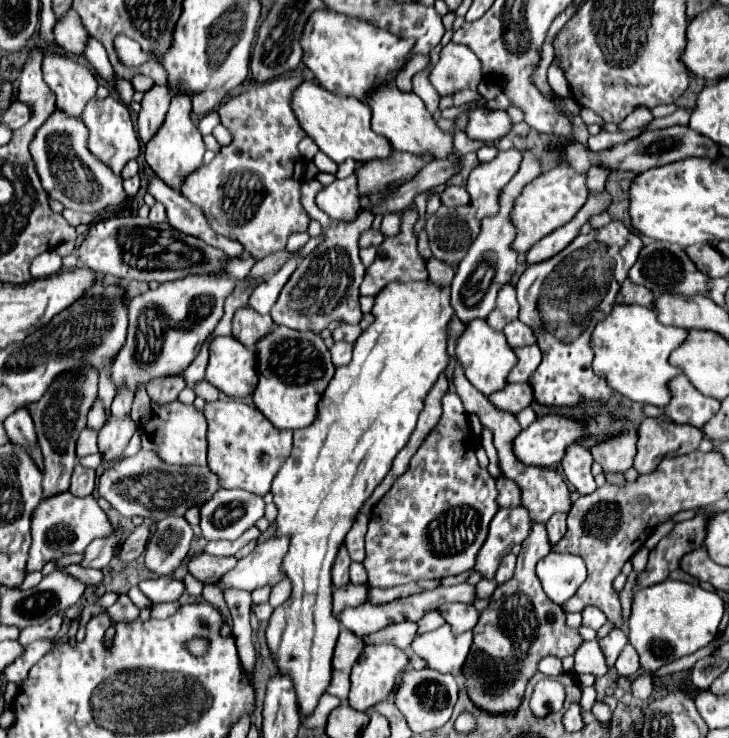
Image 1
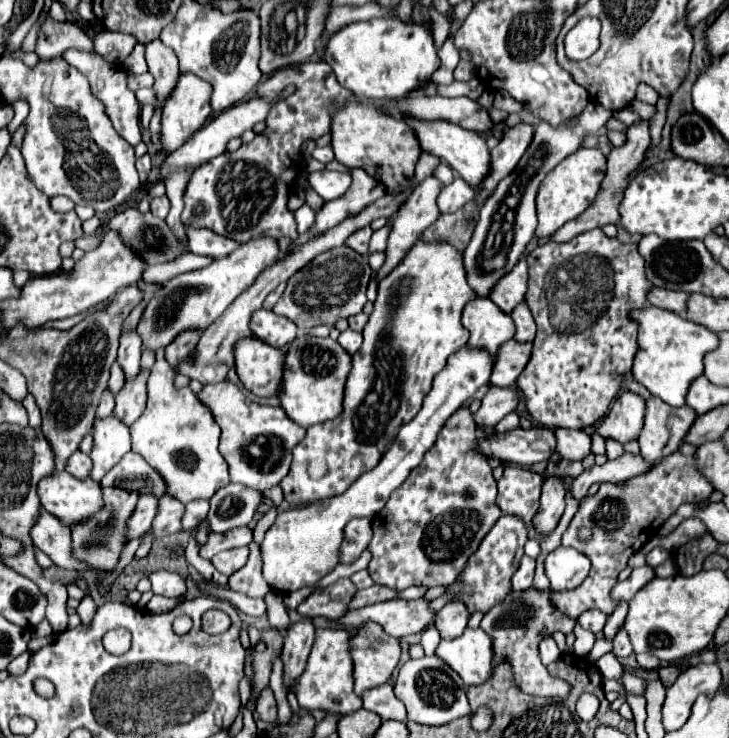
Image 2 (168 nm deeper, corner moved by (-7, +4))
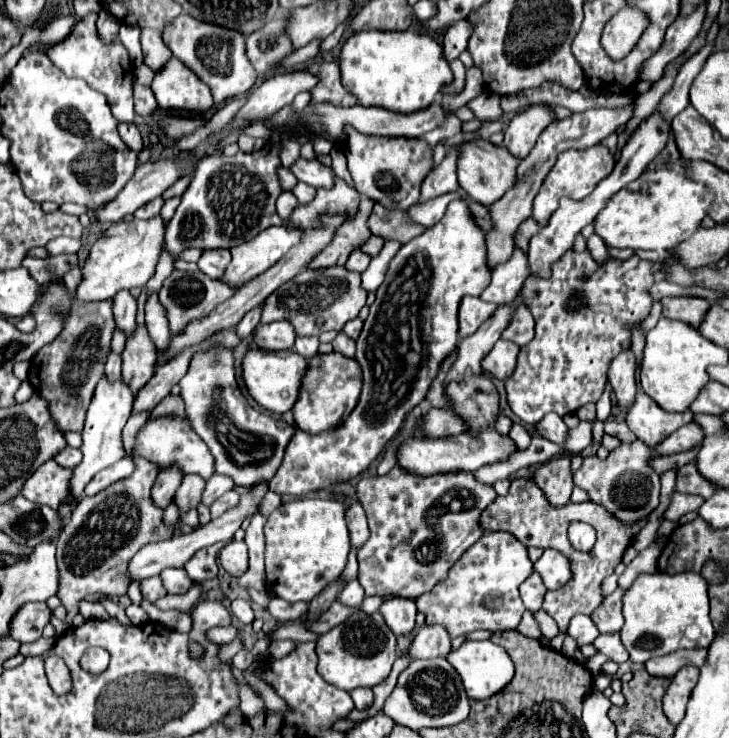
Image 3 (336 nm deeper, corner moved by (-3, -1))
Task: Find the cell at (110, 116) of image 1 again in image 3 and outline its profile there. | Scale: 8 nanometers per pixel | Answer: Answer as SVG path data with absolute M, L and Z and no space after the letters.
M94 13L82 17L72 33L48 47L48 57L50 61L66 75L66 77L82 77L86 79L86 83L104 93L106 99L108 99L108 105L112 109L112 115L118 119L118 121L126 121L126 123L132 123L136 113L134 113L134 99L132 99L132 87L134 87L134 65L132 65L132 59L126 51L126 47L120 43L120 39L112 41L112 43L102 43L98 39L98 31L96 31L96 17Z

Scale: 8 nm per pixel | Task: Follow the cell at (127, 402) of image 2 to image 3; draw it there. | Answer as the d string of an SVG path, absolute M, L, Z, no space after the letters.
M136 325L134 335L126 339L126 347L122 351L122 377L130 385L132 393L138 393L154 375L156 359L158 353L150 341L148 329L144 325Z

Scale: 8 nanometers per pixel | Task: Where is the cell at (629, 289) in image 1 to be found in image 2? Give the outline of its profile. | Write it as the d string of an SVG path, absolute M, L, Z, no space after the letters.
M650 288L648 292L648 304L676 312L680 316L684 316L686 312L686 300L688 294L686 292L672 292L672 290L664 290L664 288Z

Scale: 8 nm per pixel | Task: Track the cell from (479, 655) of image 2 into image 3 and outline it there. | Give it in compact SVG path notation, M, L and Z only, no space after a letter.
M464 641L460 645L460 649L456 649L448 655L448 661L460 673L468 697L476 699L476 701L486 701L492 695L500 693L508 685L508 681L514 677L514 663L508 657L506 649L502 649L500 645L496 645L492 641Z

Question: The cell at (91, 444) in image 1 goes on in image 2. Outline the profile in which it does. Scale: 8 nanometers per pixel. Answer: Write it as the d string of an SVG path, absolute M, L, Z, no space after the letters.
M106 390L106 392L102 394L102 400L100 400L100 406L98 406L96 416L98 416L98 418L102 418L102 416L110 416L112 410L114 410L114 396Z

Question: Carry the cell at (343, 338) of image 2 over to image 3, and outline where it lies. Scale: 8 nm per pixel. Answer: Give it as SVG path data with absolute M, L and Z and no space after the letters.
M342 331L336 335L336 339L332 341L332 345L334 345L336 353L342 353L346 357L354 357L354 353L356 353L356 341L350 339L350 337L346 337Z

